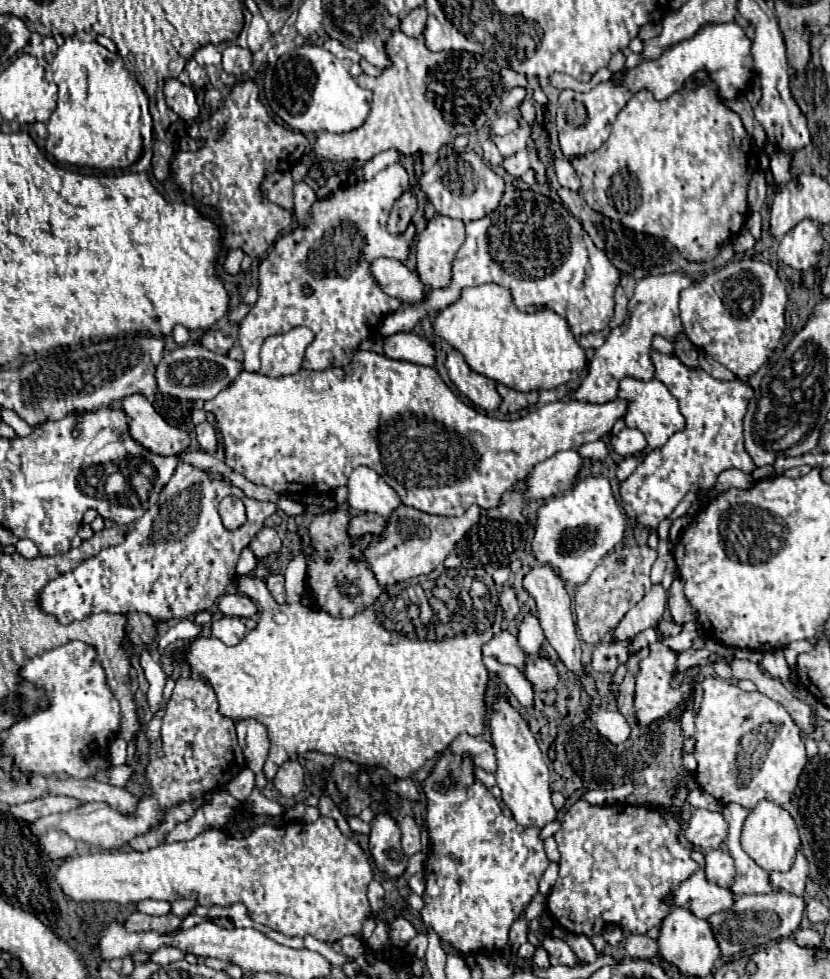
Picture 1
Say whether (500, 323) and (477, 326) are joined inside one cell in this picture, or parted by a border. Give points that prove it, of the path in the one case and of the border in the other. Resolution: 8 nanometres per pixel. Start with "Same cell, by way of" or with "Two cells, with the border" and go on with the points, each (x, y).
Same cell, by way of (486, 322)

